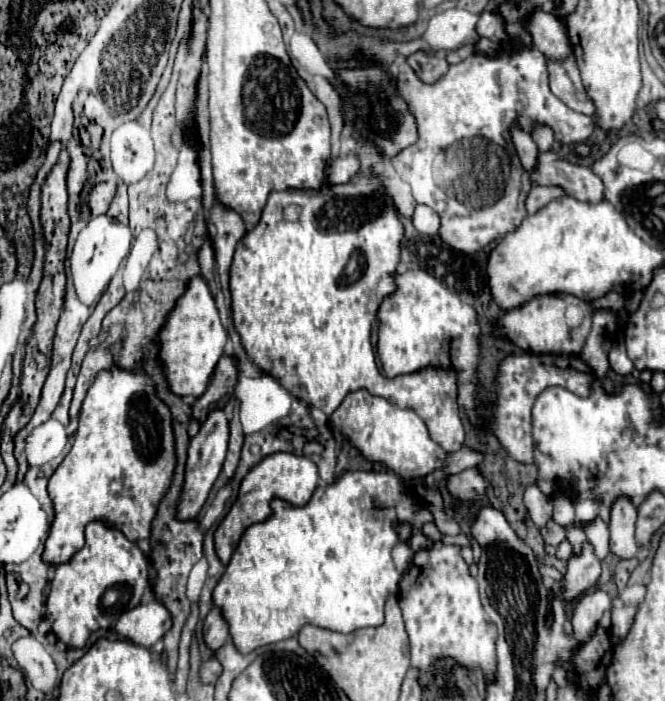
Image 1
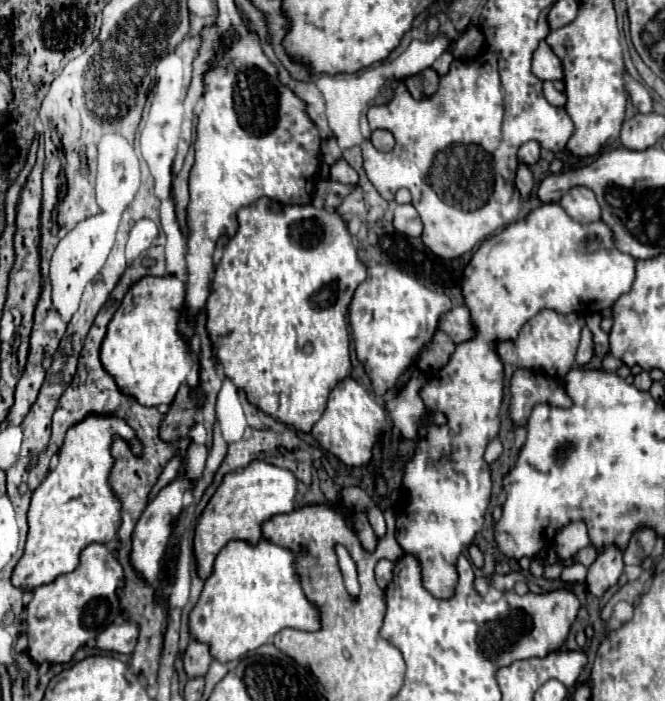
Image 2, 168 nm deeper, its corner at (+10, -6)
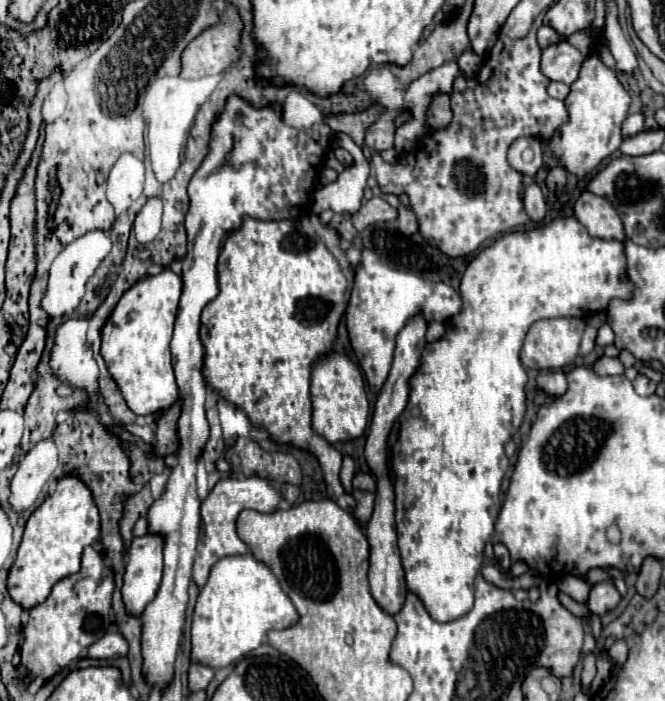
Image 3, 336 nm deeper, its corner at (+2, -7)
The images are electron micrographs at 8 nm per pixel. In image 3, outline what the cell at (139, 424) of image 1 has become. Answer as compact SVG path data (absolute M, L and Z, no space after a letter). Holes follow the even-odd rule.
M62 477L56 491L28 517L14 565L8 571L8 595L22 609L40 605L52 585L80 569L82 549L100 539L100 517L90 489L76 477Z

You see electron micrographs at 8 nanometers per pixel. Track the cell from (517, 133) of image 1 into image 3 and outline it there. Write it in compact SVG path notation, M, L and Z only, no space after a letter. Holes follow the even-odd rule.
M532 183L532 185L526 187L524 209L526 209L528 217L534 223L540 223L546 217L546 201L544 201L544 195L542 195L542 191L540 191L540 187L536 183Z

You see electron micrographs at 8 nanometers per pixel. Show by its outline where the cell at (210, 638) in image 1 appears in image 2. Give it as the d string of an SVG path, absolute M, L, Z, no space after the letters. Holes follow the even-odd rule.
M190 640L186 654L184 654L184 670L188 674L188 678L194 676L204 676L208 666L212 662L212 654L210 654L210 646L198 640Z

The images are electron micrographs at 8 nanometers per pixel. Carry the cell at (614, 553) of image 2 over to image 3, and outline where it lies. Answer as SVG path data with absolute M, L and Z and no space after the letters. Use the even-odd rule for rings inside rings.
M604 581L604 583L596 583L590 589L590 599L588 599L588 609L594 615L604 615L608 611L612 611L616 605L620 603L620 593L614 587L612 581Z

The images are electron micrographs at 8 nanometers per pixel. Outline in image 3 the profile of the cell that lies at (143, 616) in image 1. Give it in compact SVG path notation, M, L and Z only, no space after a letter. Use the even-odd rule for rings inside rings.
M108 633L96 641L96 645L88 647L90 659L114 659L124 657L128 653L128 643L120 633Z

